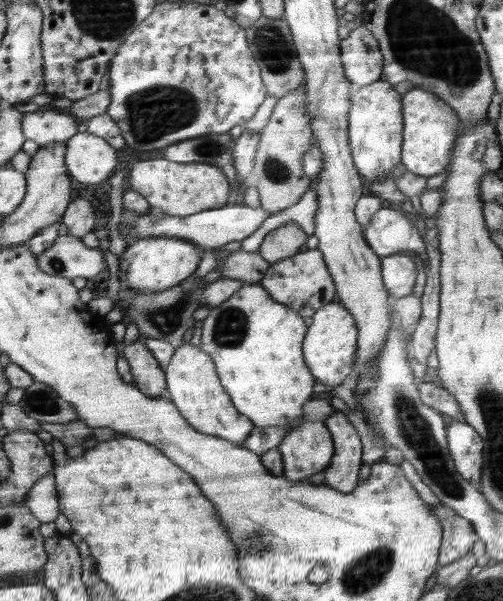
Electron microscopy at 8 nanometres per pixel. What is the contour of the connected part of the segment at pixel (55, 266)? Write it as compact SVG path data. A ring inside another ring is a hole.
M60 236L53 248L39 256L43 270L67 278L94 278L107 270L105 251L100 247L89 248L82 237Z

